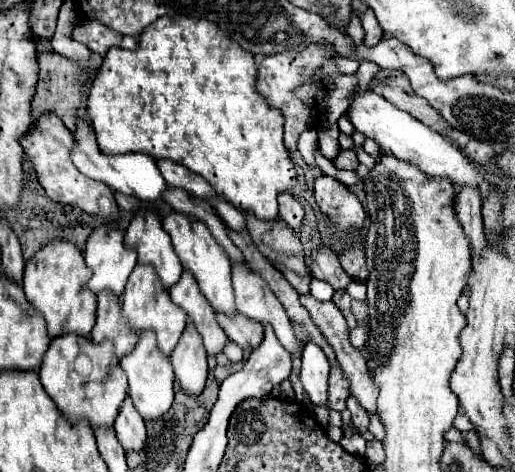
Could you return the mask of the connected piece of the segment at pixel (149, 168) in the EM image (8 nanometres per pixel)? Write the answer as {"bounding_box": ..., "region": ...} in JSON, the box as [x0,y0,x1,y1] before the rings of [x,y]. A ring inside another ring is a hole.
{"bounding_box":[72,117,166,205],"region":[[[78,117],[76,119],[76,129],[74,129],[74,147],[72,151],[72,163],[90,179],[102,181],[106,183],[110,189],[120,191],[124,195],[134,195],[136,199],[144,201],[144,203],[152,203],[152,205],[160,205],[162,201],[162,191],[166,189],[166,181],[162,179],[156,161],[150,155],[104,155],[96,143],[96,135],[92,131],[92,127]]]}

